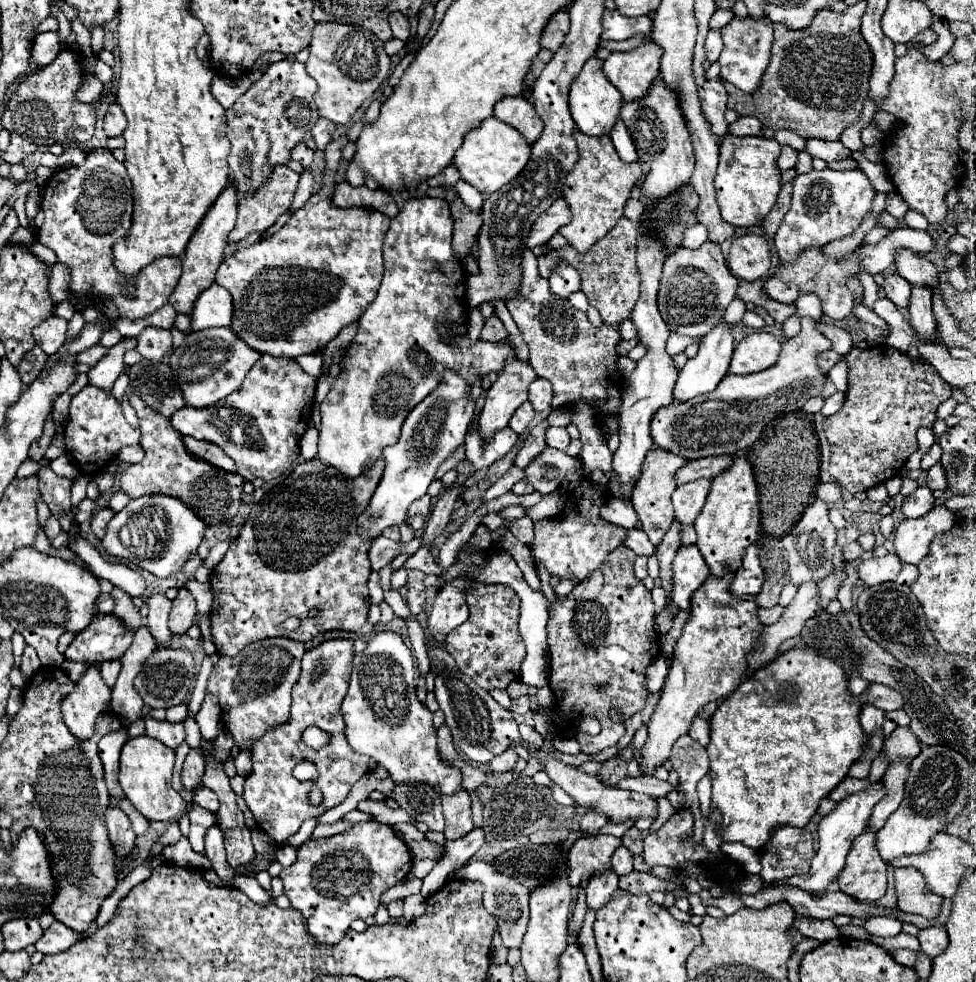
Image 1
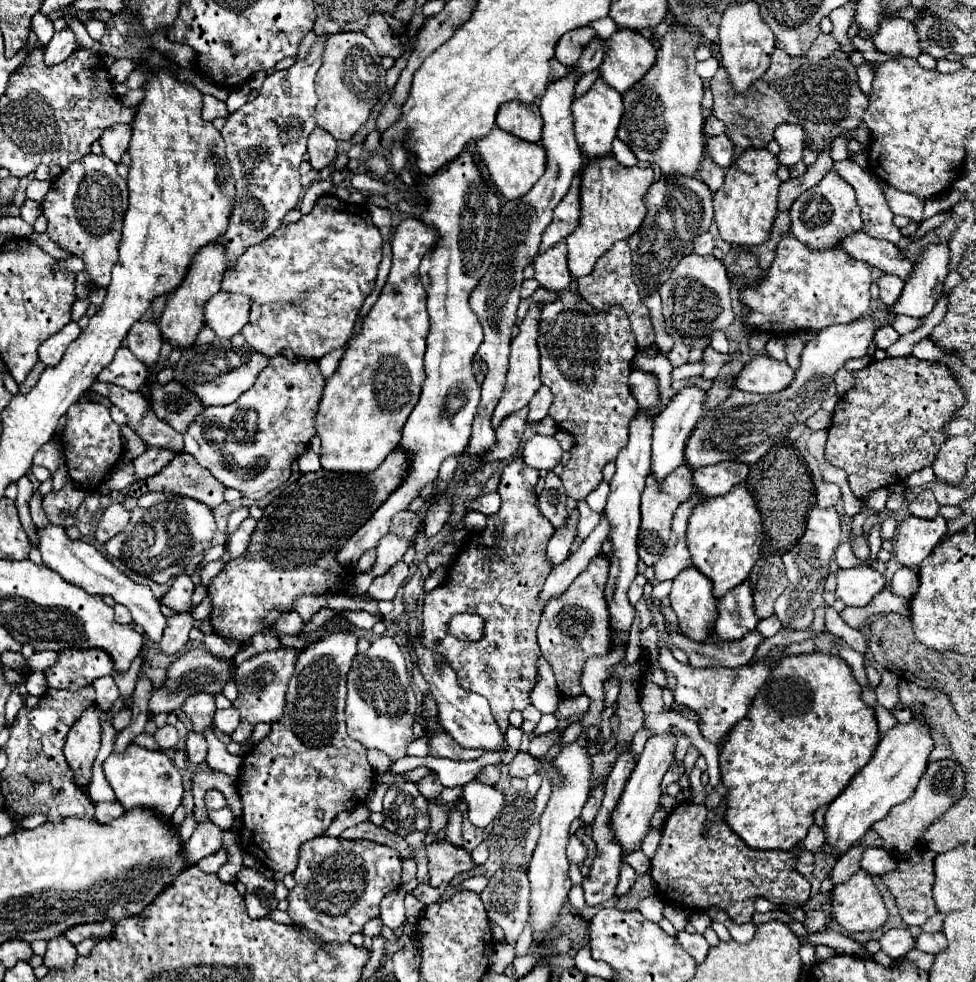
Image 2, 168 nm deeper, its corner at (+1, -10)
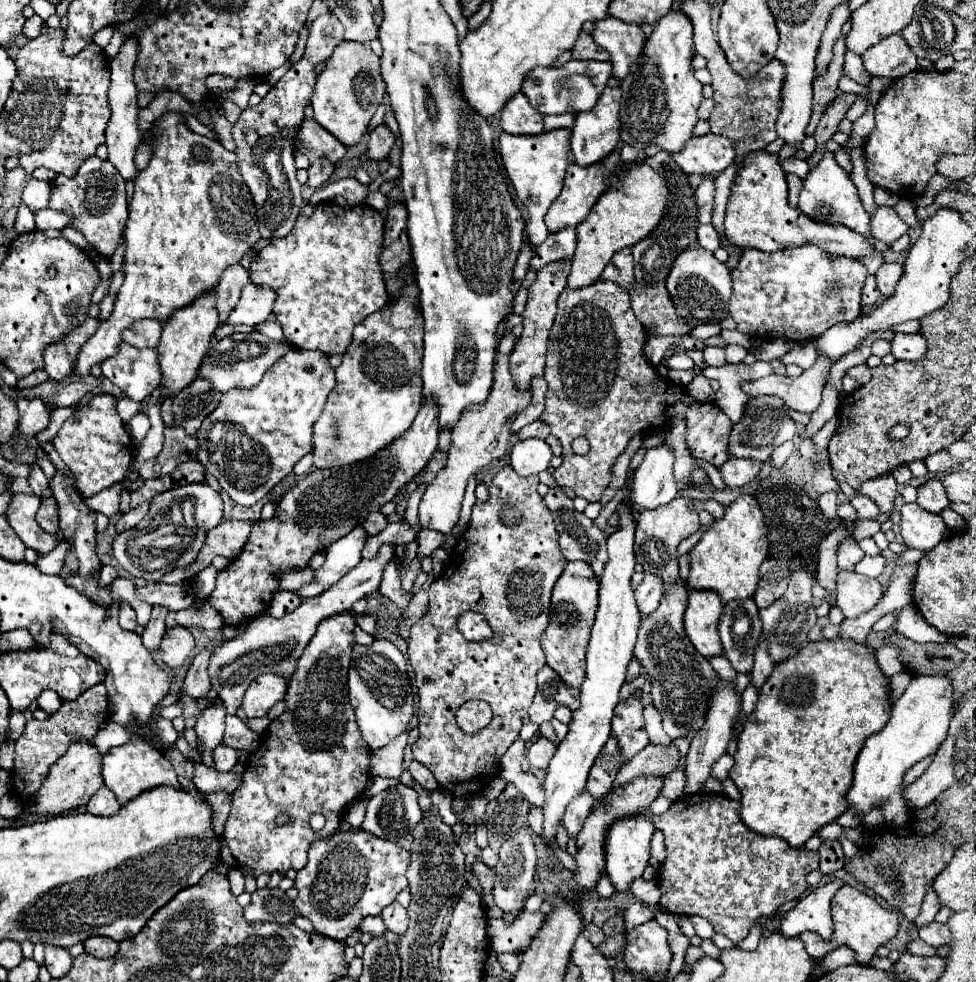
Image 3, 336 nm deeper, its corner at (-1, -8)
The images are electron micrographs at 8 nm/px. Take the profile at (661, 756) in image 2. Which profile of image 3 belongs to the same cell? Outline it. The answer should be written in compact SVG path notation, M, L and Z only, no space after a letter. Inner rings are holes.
M635 814L611 822L605 832L605 870L617 890L629 890L629 884L639 878L649 860L649 842L655 826L647 814Z

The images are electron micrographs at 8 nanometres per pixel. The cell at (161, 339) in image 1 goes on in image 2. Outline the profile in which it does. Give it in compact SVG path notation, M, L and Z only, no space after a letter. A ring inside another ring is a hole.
M137 322L129 330L125 344L137 360L145 362L147 366L153 366L159 358L163 340L161 340L161 332L155 322Z

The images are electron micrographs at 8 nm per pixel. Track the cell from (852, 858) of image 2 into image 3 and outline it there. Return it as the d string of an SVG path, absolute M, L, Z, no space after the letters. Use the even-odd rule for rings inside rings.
M833 878L825 886L819 886L805 898L801 898L801 902L781 918L779 932L791 938L799 936L805 930L811 930L817 932L823 940L831 940L831 898L841 886L845 886L845 882L841 878Z

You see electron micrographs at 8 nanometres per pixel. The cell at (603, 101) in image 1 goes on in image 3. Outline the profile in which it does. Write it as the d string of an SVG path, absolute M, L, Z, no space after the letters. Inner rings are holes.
M607 86L591 110L577 114L575 124L571 128L571 150L579 166L595 164L617 148L619 144L619 102L621 102L621 90Z

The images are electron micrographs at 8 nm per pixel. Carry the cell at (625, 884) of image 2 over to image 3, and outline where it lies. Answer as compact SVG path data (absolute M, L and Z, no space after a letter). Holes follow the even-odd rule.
M637 878L635 882L631 882L629 892L631 892L633 896L637 896L637 898L639 898L641 902L645 902L645 904L657 904L659 898L661 898L661 892L659 892L659 886L657 886L655 880L645 882L645 880Z

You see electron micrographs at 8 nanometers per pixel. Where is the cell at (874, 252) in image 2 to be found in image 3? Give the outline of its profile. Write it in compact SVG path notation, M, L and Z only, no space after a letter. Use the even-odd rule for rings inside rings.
M767 150L747 154L739 166L739 174L731 186L731 196L725 210L725 236L741 250L757 248L763 252L777 252L791 246L815 244L829 254L847 258L867 258L877 252L863 234L857 234L841 224L827 226L811 222L811 218L807 218L799 208L791 208L787 204L785 172L777 160L777 154L769 154Z

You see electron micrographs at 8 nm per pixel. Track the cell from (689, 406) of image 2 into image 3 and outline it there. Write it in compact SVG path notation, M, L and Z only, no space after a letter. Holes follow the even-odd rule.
M663 442L647 450L643 464L635 472L633 480L633 510L641 512L645 508L657 508L671 502L677 496L677 484L673 478L675 450Z

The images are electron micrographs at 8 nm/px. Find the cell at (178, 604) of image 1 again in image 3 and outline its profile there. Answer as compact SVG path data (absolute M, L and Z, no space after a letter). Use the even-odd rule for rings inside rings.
M185 626L169 628L161 642L161 660L169 668L179 668L191 654L193 646L195 646L195 638L189 632L189 628Z

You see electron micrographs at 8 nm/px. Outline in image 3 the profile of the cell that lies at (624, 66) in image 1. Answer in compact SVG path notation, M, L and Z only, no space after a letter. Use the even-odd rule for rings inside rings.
M607 16L595 22L593 38L605 52L609 52L613 78L621 82L629 74L631 64L641 56L647 36L637 24L627 24Z

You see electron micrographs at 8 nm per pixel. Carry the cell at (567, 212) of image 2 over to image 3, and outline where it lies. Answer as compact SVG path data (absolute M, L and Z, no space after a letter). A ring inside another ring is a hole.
M619 148L613 150L607 158L599 160L597 164L591 164L591 166L579 166L575 162L569 164L567 168L567 174L565 174L565 182L563 182L563 190L561 194L555 198L555 202L551 204L549 212L545 214L545 224L549 228L551 234L563 230L563 228L575 228L579 226L587 216L589 216L589 210L591 206L597 202L597 198L601 196L601 192L607 188L607 180L609 180L609 174L619 166Z

